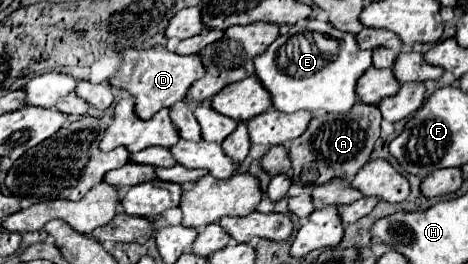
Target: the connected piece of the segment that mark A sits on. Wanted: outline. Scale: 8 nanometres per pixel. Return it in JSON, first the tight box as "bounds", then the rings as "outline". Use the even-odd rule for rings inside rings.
{"bounds":[288,102,380,184],"outline":[[[356,102],[352,112],[348,114],[314,116],[306,132],[300,138],[292,140],[292,144],[288,144],[288,156],[292,162],[292,182],[302,182],[302,170],[308,164],[316,166],[316,178],[312,180],[312,184],[326,184],[334,178],[352,180],[356,172],[368,162],[372,146],[380,138],[380,122],[380,110],[362,102]]]}

